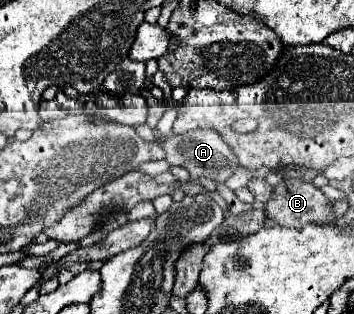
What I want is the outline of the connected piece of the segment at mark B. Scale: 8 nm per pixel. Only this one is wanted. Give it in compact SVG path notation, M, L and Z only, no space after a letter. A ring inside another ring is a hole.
M284 179L266 205L266 217L282 227L304 227L308 223L336 223L328 199L314 183Z

